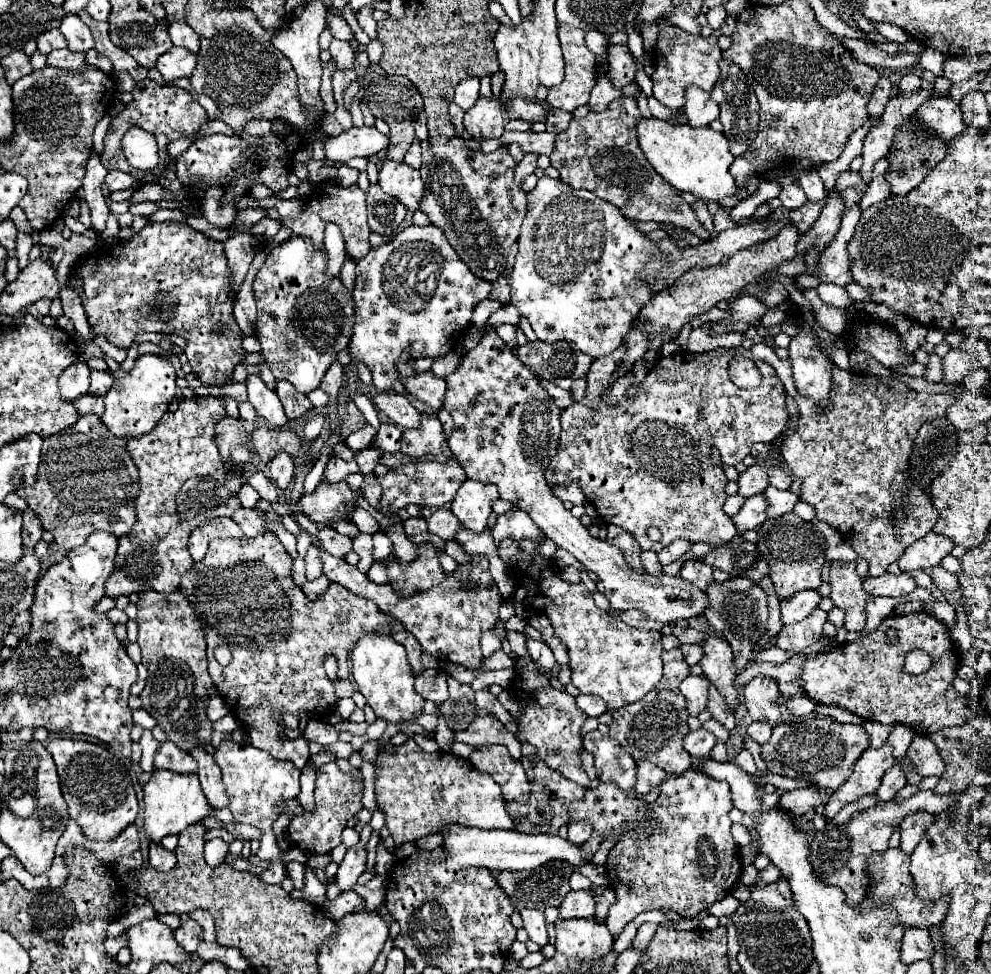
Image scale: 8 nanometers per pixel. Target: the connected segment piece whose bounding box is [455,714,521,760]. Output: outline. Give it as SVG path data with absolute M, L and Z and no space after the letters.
M483 714L475 716L475 720L469 724L467 730L455 732L457 742L465 742L473 748L483 744L503 744L509 748L509 754L513 758L521 758L521 742L499 722L495 714Z

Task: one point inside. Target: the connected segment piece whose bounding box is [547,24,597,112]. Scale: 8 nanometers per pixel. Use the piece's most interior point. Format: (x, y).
(580, 65)

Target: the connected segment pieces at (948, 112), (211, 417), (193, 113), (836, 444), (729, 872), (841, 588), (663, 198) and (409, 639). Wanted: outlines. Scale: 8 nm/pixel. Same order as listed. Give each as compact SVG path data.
M933 96L925 104L921 104L915 112L915 116L933 132L943 136L945 140L951 140L959 136L965 128L963 122L963 112L959 108L959 102L953 100L951 96L941 98Z
M203 396L203 398L183 398L175 412L165 412L165 416L159 420L159 424L147 432L145 436L127 440L127 450L131 452L131 458L135 466L139 468L141 478L141 492L137 498L137 524L127 534L127 538L119 540L117 556L115 556L115 570L105 582L105 592L109 596L121 596L131 592L143 592L145 588L157 588L157 592L175 592L179 588L181 574L187 572L193 566L193 560L187 550L187 538L195 526L187 518L181 518L181 512L177 508L177 494L183 488L183 484L193 476L217 476L217 480L223 480L228 473L223 466L223 460L219 456L217 444L215 444L215 422L225 416L225 408L221 406L219 398Z
M149 78L141 80L135 84L133 88L133 100L113 118L109 130L107 130L107 136L103 140L105 148L103 148L103 154L101 154L101 164L111 170L113 166L111 164L127 164L125 156L123 156L123 150L121 150L121 138L125 136L125 132L131 128L131 126L139 126L143 130L149 130L155 138L157 138L157 144L159 144L159 156L161 156L161 164L159 164L159 172L165 172L167 164L169 164L169 154L167 154L167 146L169 142L181 138L181 136L187 136L187 134L193 134L193 132L199 132L201 126L205 126L209 122L209 116L205 112L205 108L193 100L193 96L181 88L175 88L175 86L161 86Z
M753 344L751 354L753 358L759 358L775 368L777 376L785 384L785 390L799 404L801 420L797 424L797 430L793 432L793 436L789 436L789 440L785 440L785 448L781 448L781 454L789 470L803 482L799 498L803 502L815 504L817 518L831 524L835 530L841 532L843 538L849 540L851 548L869 562L871 576L881 576L901 556L901 552L905 552L907 546L911 546L915 540L923 538L929 530L933 530L939 518L931 490L915 488L915 482L911 484L911 496L907 496L905 514L901 514L901 508L895 504L897 492L901 494L901 482L895 480L901 468L909 468L909 460L913 458L913 450L915 450L917 432L921 430L921 426L945 416L947 408L957 402L955 390L947 390L941 394L917 392L911 390L903 380L893 376L857 374L833 366L833 404L829 408L817 408L811 400L797 396L791 376L791 364L787 360L777 358L775 352L765 344Z
M687 770L679 776L667 778L665 784L661 784L661 794L653 802L653 810L663 832L651 836L645 844L633 844L633 840L625 836L611 848L607 858L609 886L617 894L617 904L611 906L609 918L605 922L613 938L619 938L625 924L641 912L663 908L679 912L681 916L697 916L699 912L709 908L713 902L725 898L733 890L741 876L741 862L737 854L737 844L731 836L731 808L733 800L729 786L725 782L705 776L699 770Z
M849 562L831 564L831 600L845 612L845 628L855 632L865 624L865 606L871 600L863 590L857 570Z
M627 96L617 98L603 112L589 110L587 116L573 118L569 128L565 132L557 134L557 138L555 138L553 152L549 154L551 166L555 170L559 170L561 180L565 184L569 184L571 188L585 188L585 190L595 192L599 198L615 204L623 212L623 216L633 220L633 222L649 222L649 220L669 222L673 226L687 228L695 236L707 240L709 234L703 230L703 226L701 226L699 218L695 216L693 208L681 198L681 192L675 190L669 182L661 180L661 176L657 176L657 172L653 172L653 168L649 168L649 162L645 160L641 148L637 148L637 136L633 136L633 124L637 124L639 118L641 118L641 112L637 108L635 98L627 98Z
M399 632L399 634L393 634L393 638L405 646L407 650L407 658L409 658L409 664L413 668L413 674L417 672L423 672L423 666L421 666L421 646L417 642L417 638L409 632Z

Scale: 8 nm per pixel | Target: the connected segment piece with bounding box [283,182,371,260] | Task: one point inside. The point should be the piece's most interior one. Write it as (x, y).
(346, 207)

